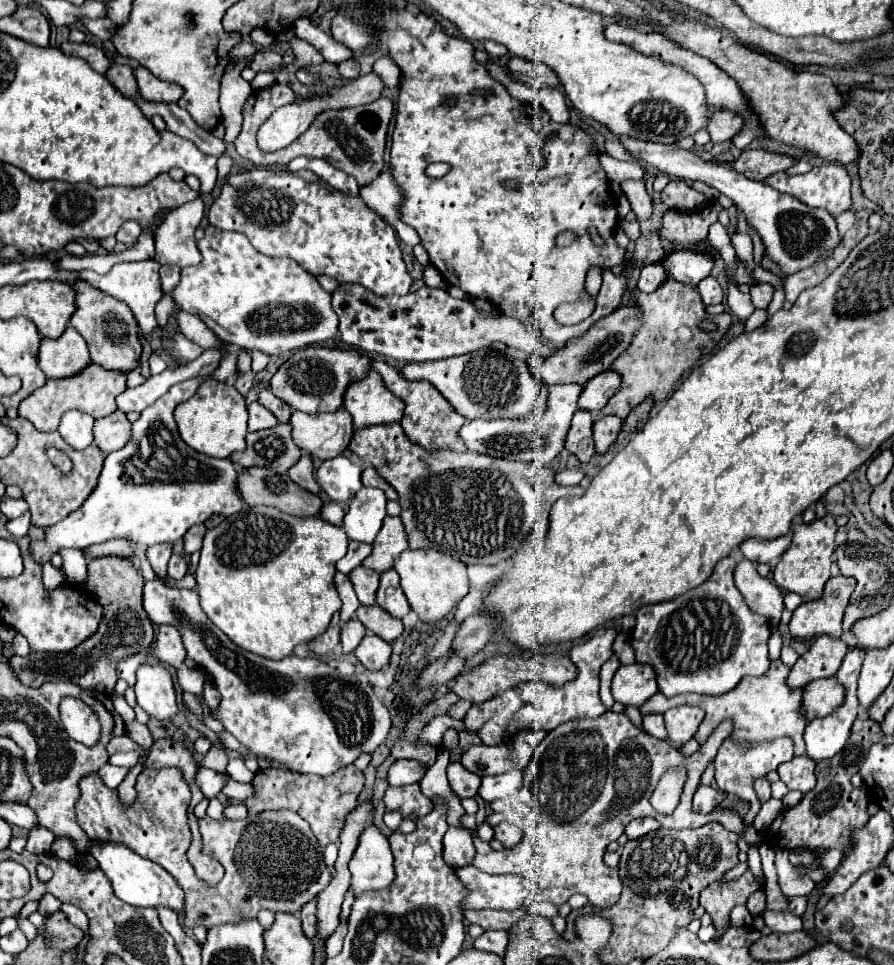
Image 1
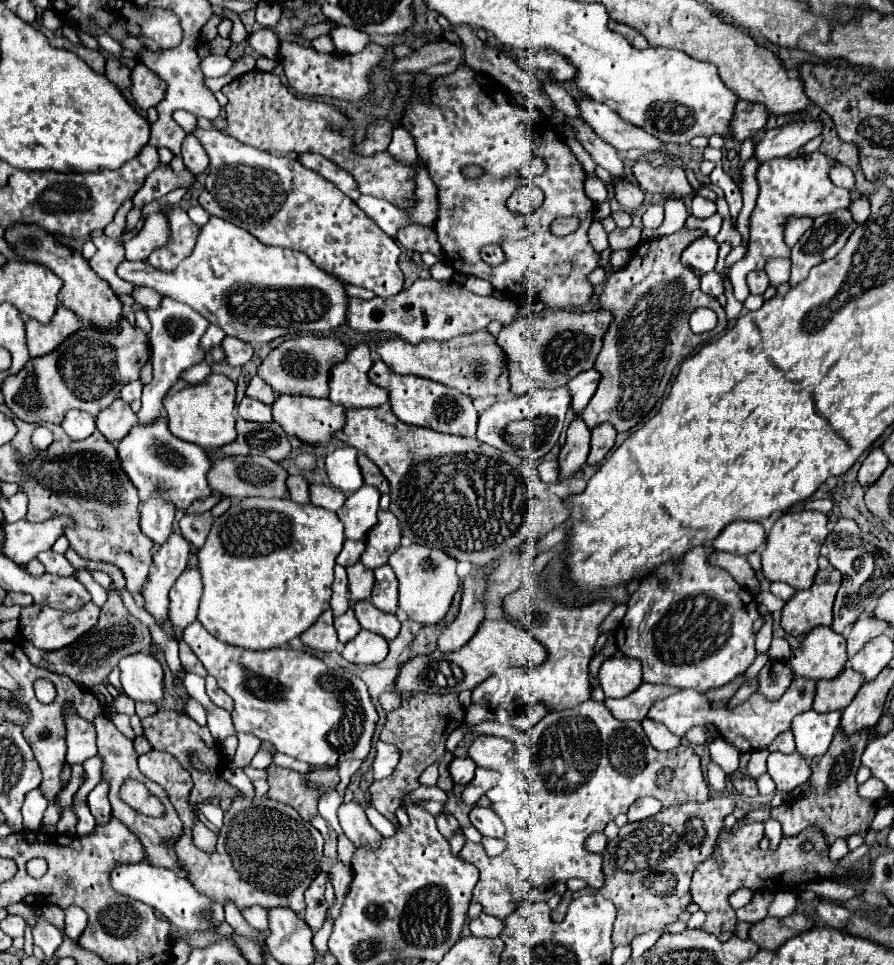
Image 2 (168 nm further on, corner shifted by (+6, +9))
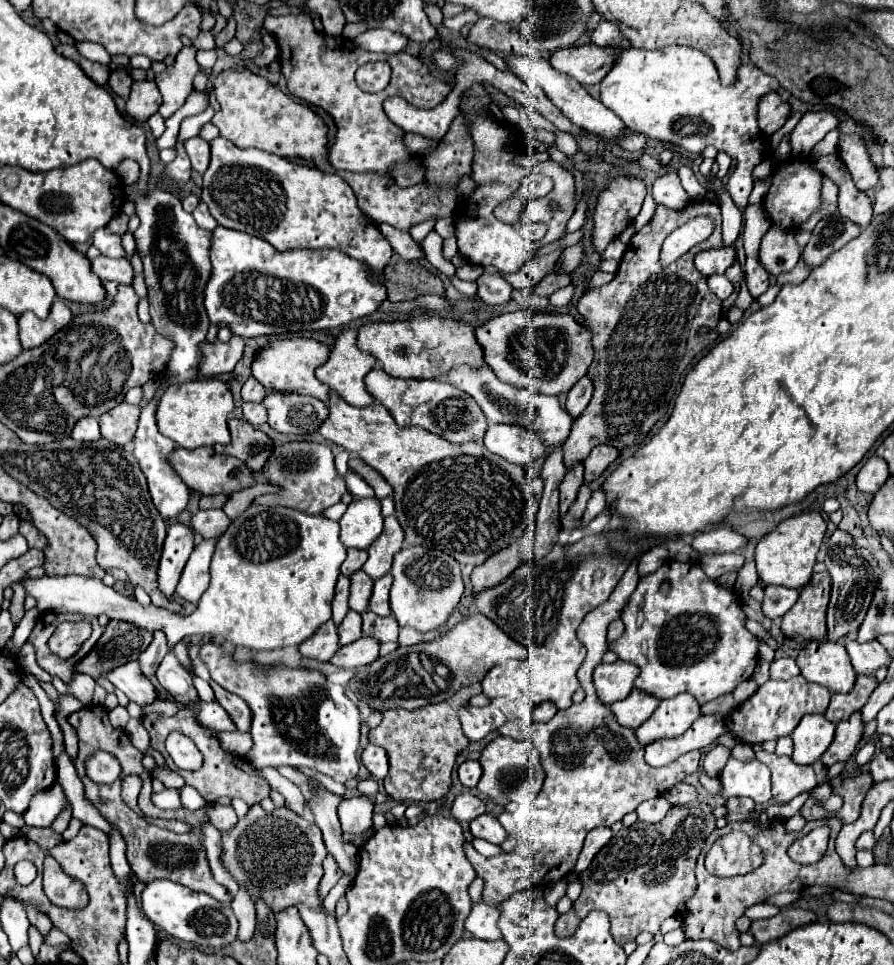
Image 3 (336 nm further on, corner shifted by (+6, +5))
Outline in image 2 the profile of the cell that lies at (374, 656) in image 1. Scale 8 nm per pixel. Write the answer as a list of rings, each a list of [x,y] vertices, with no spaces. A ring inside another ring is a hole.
[[[361,630],[353,640],[345,644],[341,654],[353,664],[379,664],[381,660],[385,660],[387,652],[389,644],[383,636],[369,630]]]

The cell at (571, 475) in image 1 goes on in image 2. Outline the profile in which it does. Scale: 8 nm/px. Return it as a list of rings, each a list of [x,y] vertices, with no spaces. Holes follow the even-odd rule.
[[[549,460],[549,462],[541,462],[539,464],[539,478],[543,482],[555,482],[559,478],[559,462],[557,460]]]

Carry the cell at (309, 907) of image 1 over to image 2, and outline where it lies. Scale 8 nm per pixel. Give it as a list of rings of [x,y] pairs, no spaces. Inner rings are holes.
[[[321,872],[313,882],[311,886],[307,888],[305,892],[305,902],[307,902],[307,908],[305,908],[305,922],[311,926],[313,932],[317,932],[323,922],[325,922],[325,912],[329,908],[323,892],[325,892],[325,878],[327,874]]]

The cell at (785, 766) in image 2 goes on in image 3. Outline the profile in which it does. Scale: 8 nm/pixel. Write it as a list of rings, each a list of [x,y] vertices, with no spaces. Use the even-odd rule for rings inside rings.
[[[761,744],[753,746],[755,758],[769,766],[773,782],[773,800],[779,804],[791,802],[797,794],[817,786],[817,772],[813,766],[799,766],[789,756],[777,756],[763,750]]]

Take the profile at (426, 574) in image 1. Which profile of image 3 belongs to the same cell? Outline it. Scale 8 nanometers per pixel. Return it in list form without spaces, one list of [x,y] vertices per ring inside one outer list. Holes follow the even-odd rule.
[[[423,546],[401,548],[393,560],[393,586],[391,586],[391,610],[399,626],[411,626],[419,632],[431,632],[445,624],[453,608],[463,594],[463,580],[459,562],[449,554],[429,550]]]

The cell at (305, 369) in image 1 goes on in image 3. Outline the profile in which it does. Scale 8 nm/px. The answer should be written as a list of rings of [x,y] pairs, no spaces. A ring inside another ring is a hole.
[[[291,338],[291,340],[275,340],[261,348],[255,354],[255,360],[251,364],[253,376],[265,386],[265,390],[279,390],[279,392],[297,392],[315,396],[323,402],[327,402],[329,386],[319,382],[315,378],[315,368],[325,362],[329,356],[329,348],[313,338]]]

